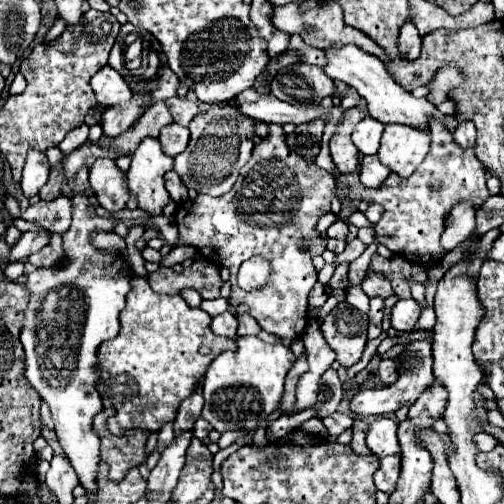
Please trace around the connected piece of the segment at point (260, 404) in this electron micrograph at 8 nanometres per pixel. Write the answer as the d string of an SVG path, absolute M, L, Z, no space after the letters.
M257 335L239 337L237 339L237 351L221 353L219 357L215 357L211 361L211 365L205 371L205 379L203 379L203 397L205 397L203 417L219 433L241 431L241 429L245 429L247 433L257 431L257 427L267 419L267 415L271 415L277 409L277 405L281 401L281 395L283 395L283 383L285 383L287 371L293 367L295 359L297 357L283 343L271 345L271 343L261 341Z

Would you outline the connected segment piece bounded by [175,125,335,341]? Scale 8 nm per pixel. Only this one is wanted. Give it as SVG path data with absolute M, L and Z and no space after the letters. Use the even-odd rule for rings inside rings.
M269 125L269 137L255 145L251 159L241 169L229 193L221 197L197 195L195 201L183 201L183 205L177 207L179 245L189 243L203 258L231 271L231 307L247 305L247 313L255 317L265 331L295 341L301 339L307 327L309 293L317 283L311 249L315 255L325 249L325 241L319 241L315 225L321 215L329 213L333 195L333 175L317 165L307 165L303 157L295 157L295 153L287 149L281 125ZM299 241L309 241L309 249L301 249ZM253 255L263 255L271 263L271 279L269 285L247 297L247 291L239 289L237 269Z

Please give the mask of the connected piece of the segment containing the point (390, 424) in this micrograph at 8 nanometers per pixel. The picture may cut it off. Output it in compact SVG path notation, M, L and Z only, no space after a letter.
M379 417L379 421L371 421L367 429L367 447L377 457L399 453L397 423L389 417Z

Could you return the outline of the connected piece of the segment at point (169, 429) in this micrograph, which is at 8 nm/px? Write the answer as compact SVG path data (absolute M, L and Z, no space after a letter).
M173 422L166 423L158 432L157 448L160 453L163 452L167 445L171 444L174 436Z

